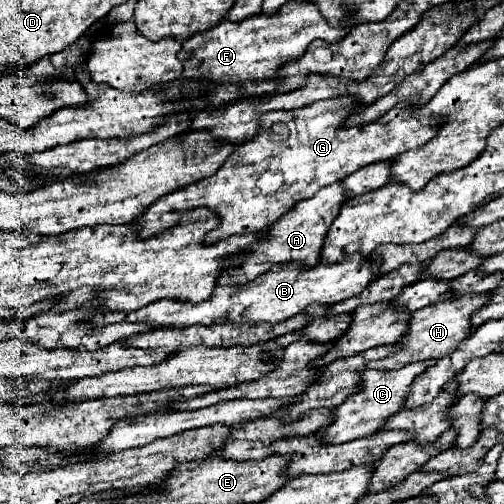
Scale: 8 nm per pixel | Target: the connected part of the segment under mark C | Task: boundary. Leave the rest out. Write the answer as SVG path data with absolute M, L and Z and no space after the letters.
M427 360L423 364L407 364L401 370L367 370L367 372L363 372L363 384L361 384L359 392L355 392L341 406L337 406L337 412L335 412L337 422L319 430L315 436L323 438L331 444L343 444L347 440L357 440L357 438L379 432L383 428L383 424L387 422L387 418L391 418L395 412L399 412L403 408L403 400L409 392L411 380L415 380L415 376L425 372L431 364L435 364L435 360Z

